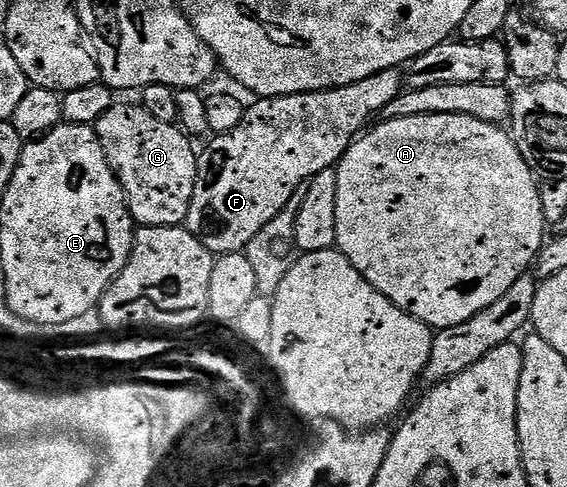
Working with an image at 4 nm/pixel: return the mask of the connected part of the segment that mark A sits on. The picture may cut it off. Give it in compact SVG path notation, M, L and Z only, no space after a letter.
M436 113L435 115L411 115L410 117L404 117L403 119L391 119L390 121L382 120L380 124L381 125L374 124L368 131L362 132L335 166L337 171L336 248L340 249L343 256L348 259L348 261L350 261L351 264L356 267L383 296L394 301L400 309L406 309L412 317L418 317L419 320L426 321L430 327L437 331L446 329L447 327L455 327L459 323L463 323L467 319L479 315L479 311L483 311L483 307L491 307L491 303L495 303L495 299L507 295L507 287L511 287L511 283L515 283L515 279L524 277L530 272L531 266L536 262L537 254L540 253L542 245L544 245L547 240L547 226L543 219L543 203L539 203L539 181L538 178L533 178L533 173L535 174L534 166L528 165L523 159L523 155L519 151L519 147L513 142L512 136L510 136L506 130L504 133L504 131L501 130L504 128L502 128L500 124L492 121L471 119L467 115L439 115Z

